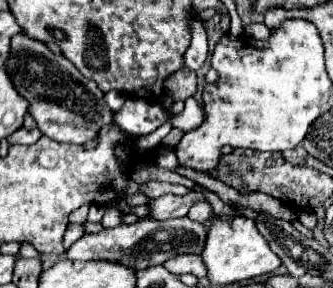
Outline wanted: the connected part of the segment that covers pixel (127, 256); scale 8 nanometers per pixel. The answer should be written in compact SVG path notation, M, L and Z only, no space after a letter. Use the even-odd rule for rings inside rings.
M171 218L171 220L139 220L135 224L119 224L115 228L105 228L99 234L85 234L79 238L65 256L69 260L109 260L119 262L127 268L143 270L155 264L165 264L169 256L179 254L201 254L207 238L205 224L193 222L189 218Z

